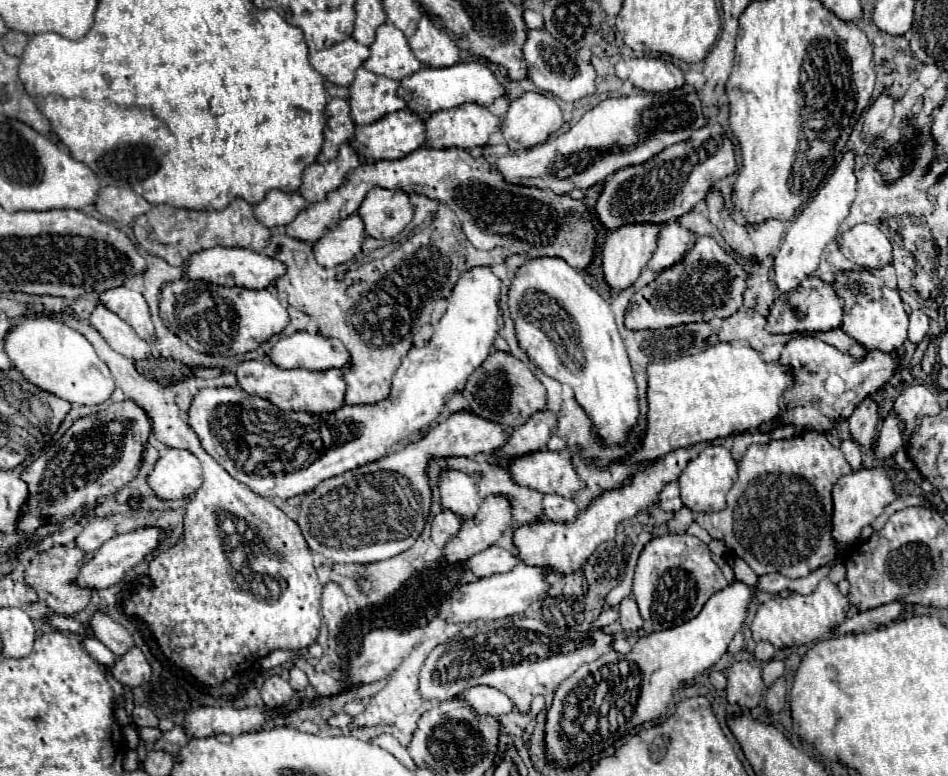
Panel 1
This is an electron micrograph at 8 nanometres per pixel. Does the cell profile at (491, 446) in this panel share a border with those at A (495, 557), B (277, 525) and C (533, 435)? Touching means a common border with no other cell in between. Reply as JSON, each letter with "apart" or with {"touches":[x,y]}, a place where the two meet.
{"A":"apart","B":{"touches":[305,539]},"C":{"touches":[504,444]}}

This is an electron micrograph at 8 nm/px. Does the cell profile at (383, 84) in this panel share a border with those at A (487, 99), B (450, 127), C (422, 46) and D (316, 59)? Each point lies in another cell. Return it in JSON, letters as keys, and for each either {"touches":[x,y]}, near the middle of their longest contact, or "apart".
{"A":{"touches":[401,95]},"B":"apart","C":"apart","D":{"touches":[354,76]}}

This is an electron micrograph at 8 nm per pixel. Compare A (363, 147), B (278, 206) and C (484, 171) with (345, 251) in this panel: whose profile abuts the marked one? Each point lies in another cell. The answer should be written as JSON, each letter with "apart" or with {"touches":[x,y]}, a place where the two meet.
{"A":"apart","B":"apart","C":{"touches":[333,227]}}

